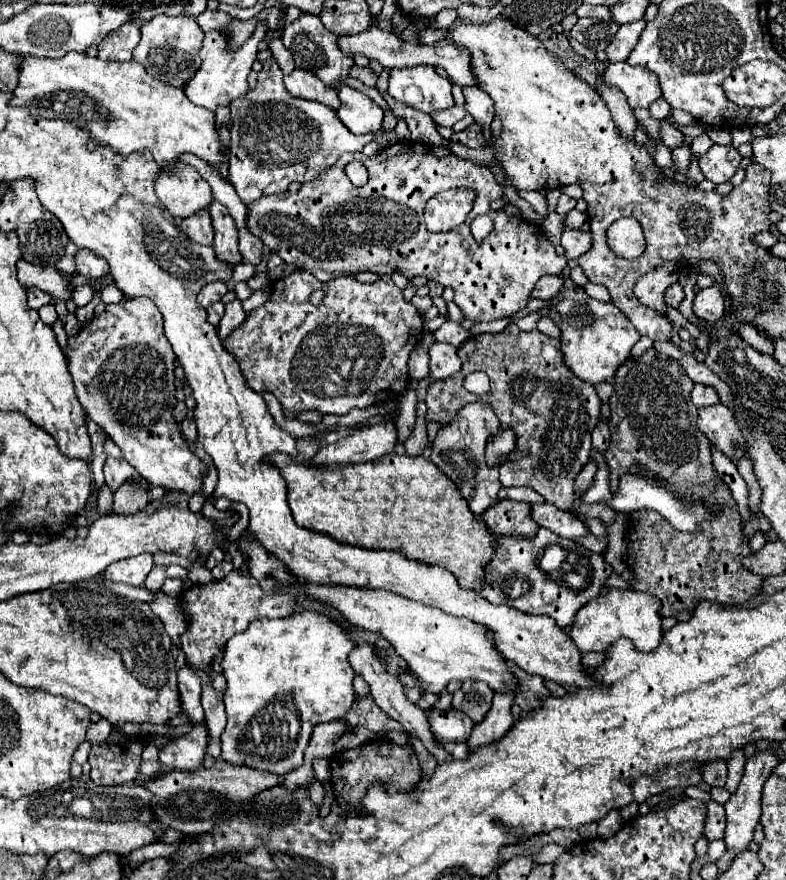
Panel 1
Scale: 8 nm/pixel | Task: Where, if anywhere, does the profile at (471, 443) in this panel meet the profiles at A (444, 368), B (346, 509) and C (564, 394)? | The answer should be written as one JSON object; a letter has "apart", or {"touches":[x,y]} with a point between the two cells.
{"A":"apart","B":{"touches":[454,483]},"C":{"touches":[473,401]}}

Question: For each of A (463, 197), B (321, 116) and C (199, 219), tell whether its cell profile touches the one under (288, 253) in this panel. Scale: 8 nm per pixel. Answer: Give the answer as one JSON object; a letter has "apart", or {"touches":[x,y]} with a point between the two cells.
{"A":{"touches":[440,192]},"B":{"touches":[331,165]},"C":"apart"}

